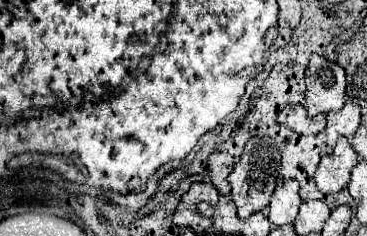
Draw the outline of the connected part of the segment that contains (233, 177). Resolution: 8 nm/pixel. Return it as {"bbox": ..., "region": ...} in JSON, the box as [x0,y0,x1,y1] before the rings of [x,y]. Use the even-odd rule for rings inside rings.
{"bbox":[227,137,279,219],"region":[[[251,137],[245,145],[243,155],[239,157],[233,171],[227,177],[231,185],[231,201],[237,205],[239,219],[247,219],[269,205],[277,181],[277,171],[279,171],[279,151],[275,151],[271,137]]]}

